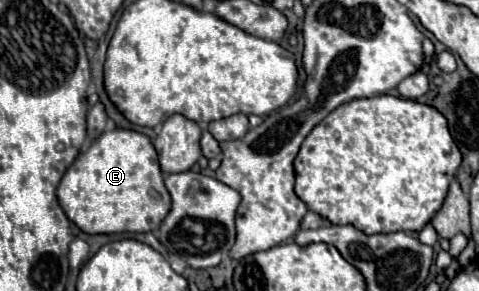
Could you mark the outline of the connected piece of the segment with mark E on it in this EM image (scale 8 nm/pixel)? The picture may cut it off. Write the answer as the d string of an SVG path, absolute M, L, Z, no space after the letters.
M115 127L113 131L101 133L87 151L79 153L79 157L65 171L59 187L57 199L67 217L85 233L143 233L159 229L161 221L171 209L171 197L163 185L163 173L157 161L157 151L151 139L145 133L129 131Z

